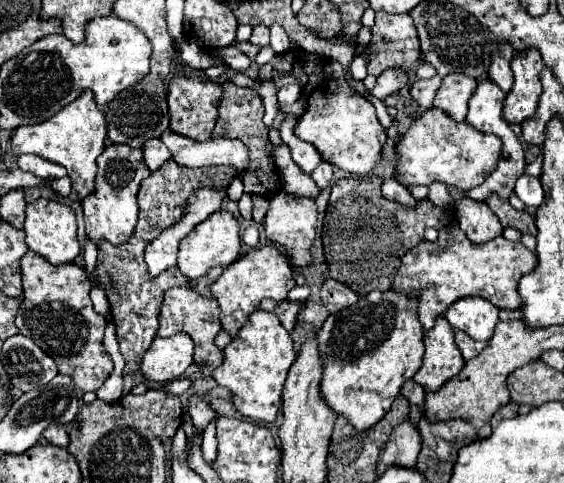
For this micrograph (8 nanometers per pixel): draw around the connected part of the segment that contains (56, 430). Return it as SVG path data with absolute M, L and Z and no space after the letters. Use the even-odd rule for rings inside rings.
M52 424L50 428L46 428L44 432L44 438L54 444L54 446L60 446L60 448L66 448L70 442L68 442L68 432L66 432L66 426L64 424Z

